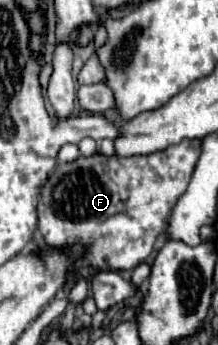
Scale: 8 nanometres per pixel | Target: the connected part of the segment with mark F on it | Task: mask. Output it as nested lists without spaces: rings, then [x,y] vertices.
[[[183,141],[181,145],[171,145],[165,151],[157,151],[151,155],[137,157],[79,157],[73,163],[59,163],[49,177],[47,185],[43,185],[41,201],[39,201],[39,231],[45,237],[45,243],[51,247],[69,247],[75,243],[85,245],[85,257],[75,263],[75,267],[93,265],[101,271],[127,271],[143,263],[155,239],[167,229],[171,209],[177,199],[185,193],[183,187],[191,181],[195,163],[199,155],[199,141]]]

